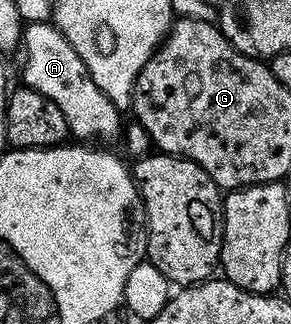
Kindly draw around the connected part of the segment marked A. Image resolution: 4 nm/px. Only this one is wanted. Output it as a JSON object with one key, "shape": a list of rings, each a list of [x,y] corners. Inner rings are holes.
{"shape":[[[49,22],[30,23],[23,32],[23,52],[24,48],[25,65],[21,68],[24,87],[34,88],[39,94],[51,98],[51,102],[63,110],[69,131],[78,141],[97,141],[109,146],[112,140],[120,138],[122,113],[113,105],[111,98],[95,86],[83,58],[79,58],[75,46],[63,38],[56,26]]]}

